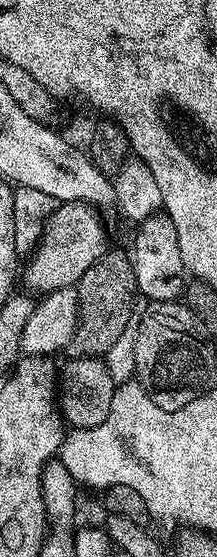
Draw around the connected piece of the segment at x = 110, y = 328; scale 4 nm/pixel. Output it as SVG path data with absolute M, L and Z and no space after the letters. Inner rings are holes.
M103 254L88 272L82 274L80 283L80 317L78 329L70 339L69 353L74 356L105 356L120 337L128 316L132 314L139 293L134 263L122 254Z

